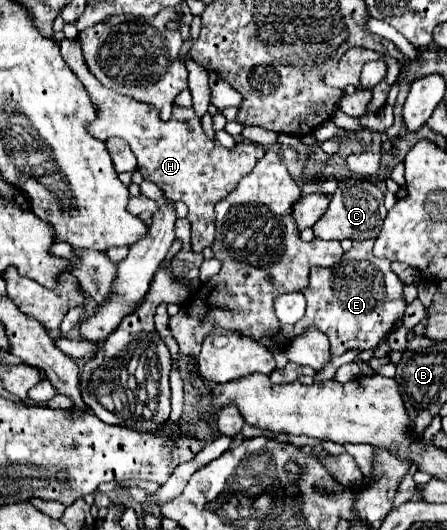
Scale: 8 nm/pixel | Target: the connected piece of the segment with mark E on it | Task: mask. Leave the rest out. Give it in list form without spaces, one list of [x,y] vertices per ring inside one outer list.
[[[374,240],[354,242],[352,250],[348,250],[338,264],[334,264],[330,268],[312,268],[310,270],[310,284],[302,292],[306,296],[308,308],[306,308],[304,318],[298,320],[298,324],[294,326],[294,334],[302,332],[302,328],[314,324],[328,336],[330,354],[340,356],[346,350],[372,350],[396,328],[398,320],[402,320],[406,316],[406,306],[408,306],[404,300],[404,284],[390,270],[390,264],[392,264],[390,260],[372,256],[372,252],[370,252],[372,244],[374,244]]]

